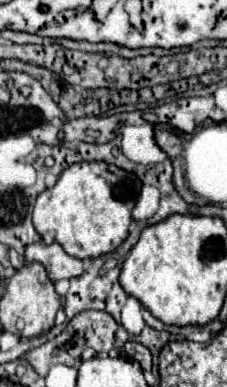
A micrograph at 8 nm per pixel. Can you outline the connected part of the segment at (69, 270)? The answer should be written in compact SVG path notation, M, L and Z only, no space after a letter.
M34 243L34 245L26 245L24 249L24 259L30 261L38 261L44 265L48 277L52 281L58 279L70 279L70 277L78 277L84 271L84 263L72 255L68 255L58 243L52 245L42 245L42 243Z

